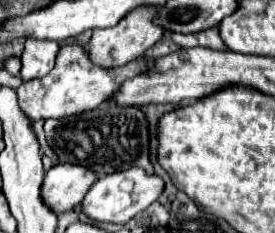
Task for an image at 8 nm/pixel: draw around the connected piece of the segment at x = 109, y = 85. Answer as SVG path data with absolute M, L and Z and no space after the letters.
M64 45L58 53L54 71L50 71L42 79L24 81L18 87L18 103L32 121L48 119L48 117L60 119L60 117L68 117L68 115L78 115L82 111L90 111L90 109L98 107L100 103L108 101L112 97L112 91L116 91L116 87L124 79L128 79L130 75L142 73L146 69L148 69L148 63L144 59L136 59L134 63L128 63L126 67L102 69L102 67L90 63L86 51L80 45Z

